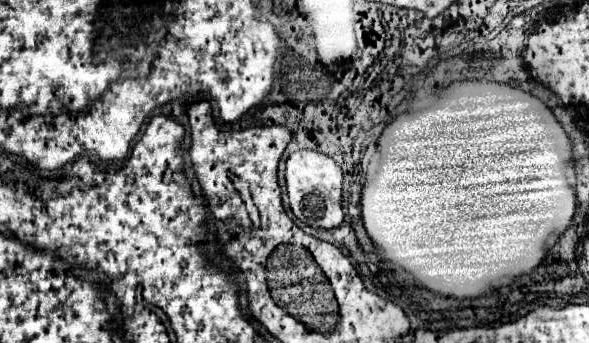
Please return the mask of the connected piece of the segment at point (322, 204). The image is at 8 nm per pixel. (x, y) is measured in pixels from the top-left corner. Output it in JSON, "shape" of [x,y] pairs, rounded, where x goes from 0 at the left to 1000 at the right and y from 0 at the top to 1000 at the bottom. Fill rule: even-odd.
{"shape":[[[504,437],[487,461],[484,484],[484,525],[487,525],[487,571],[497,624],[531,659],[531,665],[569,665],[582,647],[582,606],[579,606],[579,531],[582,501],[572,472],[545,443],[535,437]]]}

